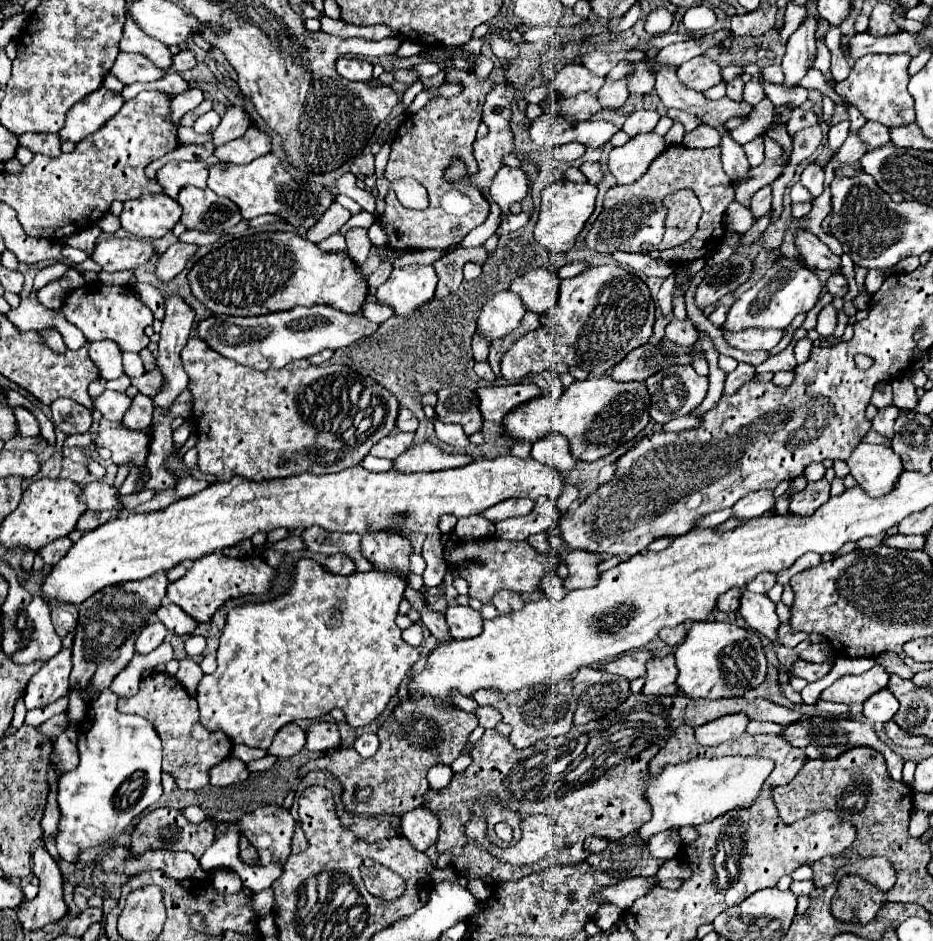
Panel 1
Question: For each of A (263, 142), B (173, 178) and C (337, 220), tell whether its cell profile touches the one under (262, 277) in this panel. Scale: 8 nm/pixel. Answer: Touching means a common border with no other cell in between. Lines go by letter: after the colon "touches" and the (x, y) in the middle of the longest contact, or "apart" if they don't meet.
A: apart
B: apart
C: touches (309, 240)

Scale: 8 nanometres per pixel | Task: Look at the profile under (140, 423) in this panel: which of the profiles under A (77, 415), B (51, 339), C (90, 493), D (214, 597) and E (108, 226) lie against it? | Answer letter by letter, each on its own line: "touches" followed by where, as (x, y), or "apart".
A: apart
B: apart
C: apart
D: apart
E: apart

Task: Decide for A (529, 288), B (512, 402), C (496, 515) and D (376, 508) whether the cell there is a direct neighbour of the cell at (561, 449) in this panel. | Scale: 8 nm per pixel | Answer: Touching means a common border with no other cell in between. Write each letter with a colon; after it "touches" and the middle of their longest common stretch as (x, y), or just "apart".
A: apart
B: apart
C: apart
D: touches (548, 464)

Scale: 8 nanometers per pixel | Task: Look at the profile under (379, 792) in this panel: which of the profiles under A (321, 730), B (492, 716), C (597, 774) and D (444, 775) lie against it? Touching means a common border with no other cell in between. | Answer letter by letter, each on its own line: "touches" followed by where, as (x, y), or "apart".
A: touches (330, 750)
B: touches (477, 718)
C: touches (423, 796)
D: touches (430, 767)

